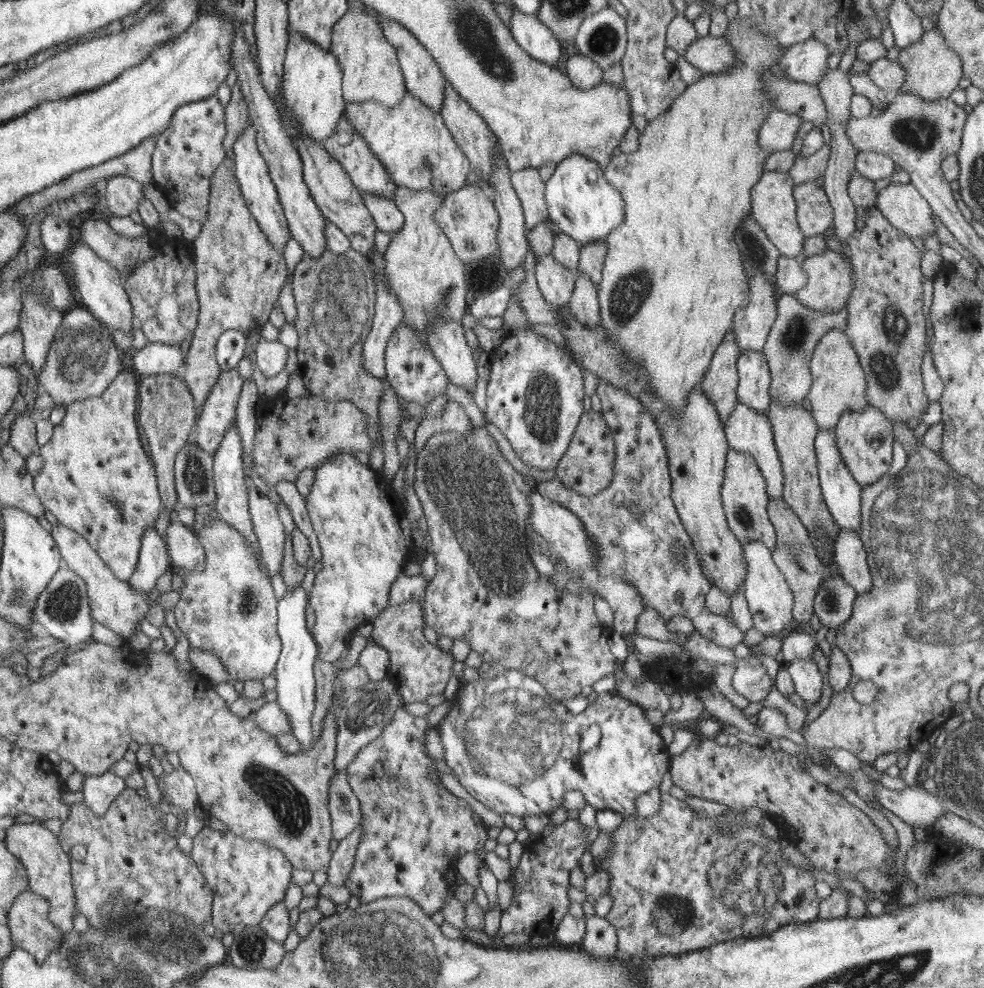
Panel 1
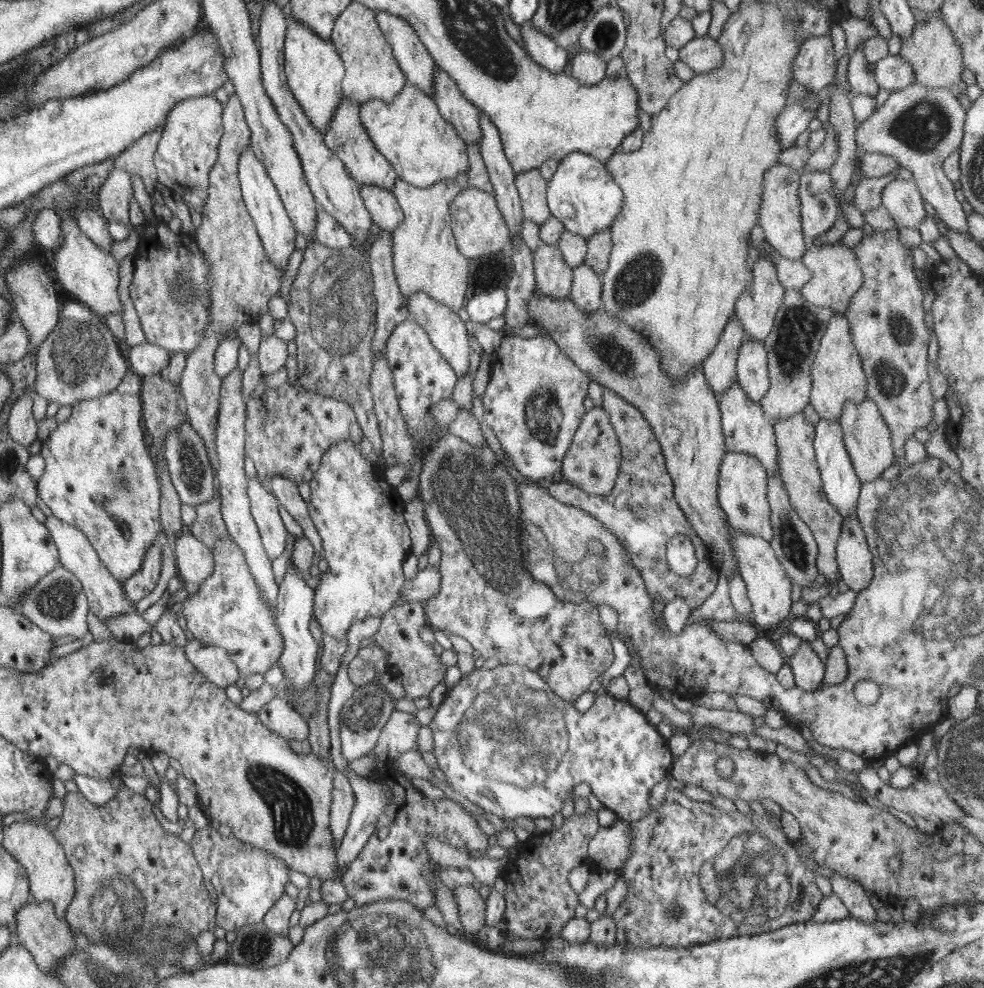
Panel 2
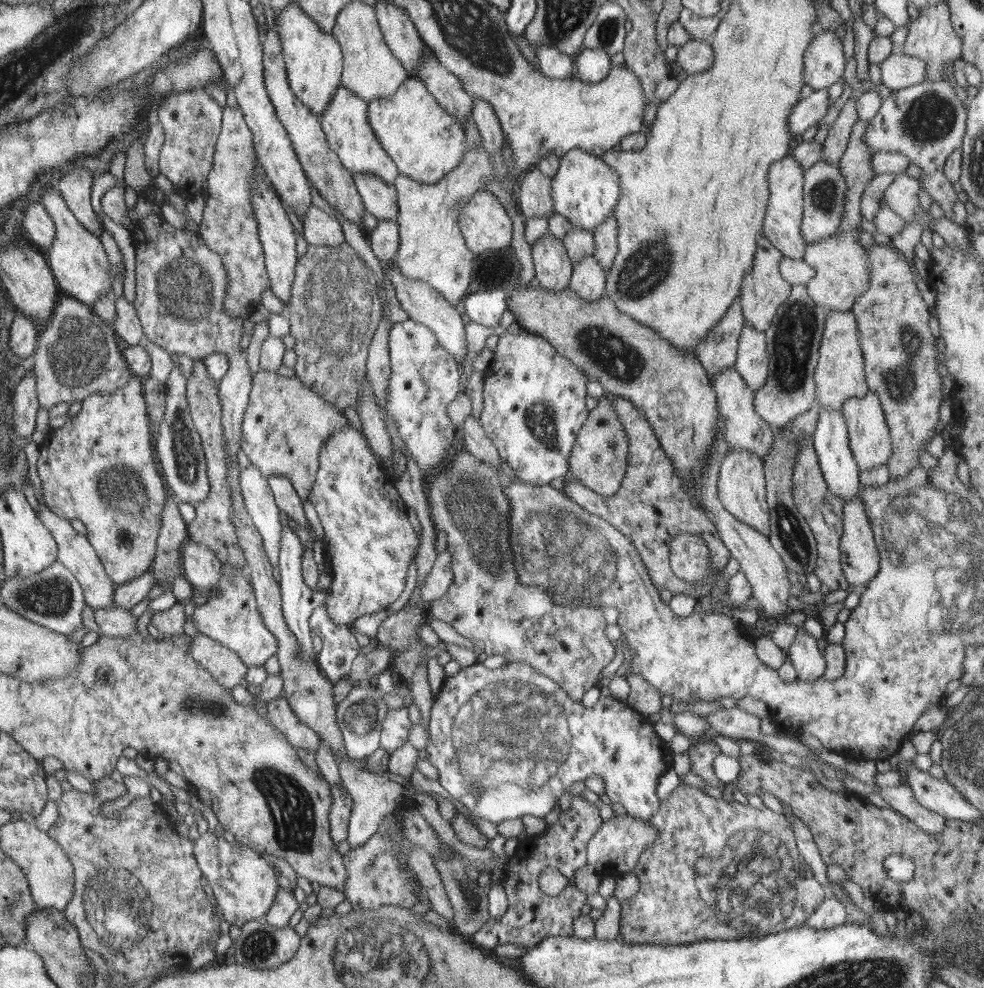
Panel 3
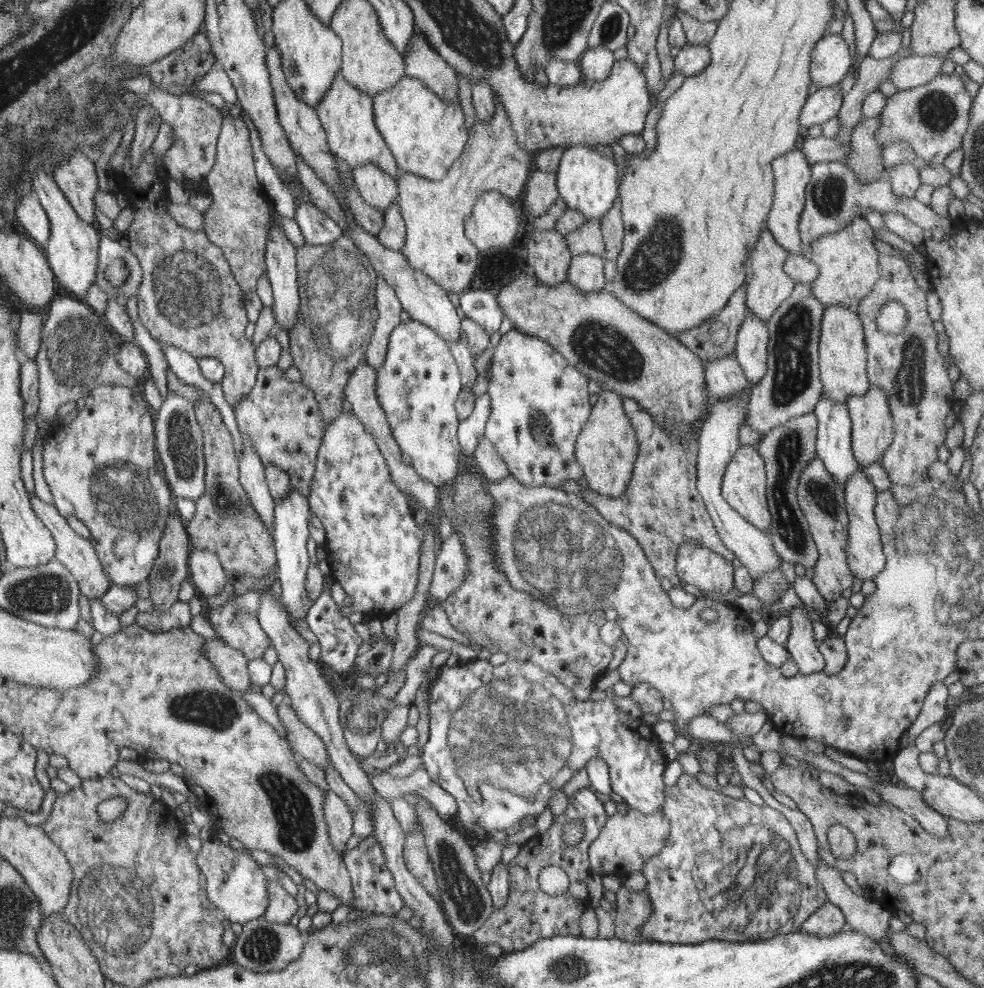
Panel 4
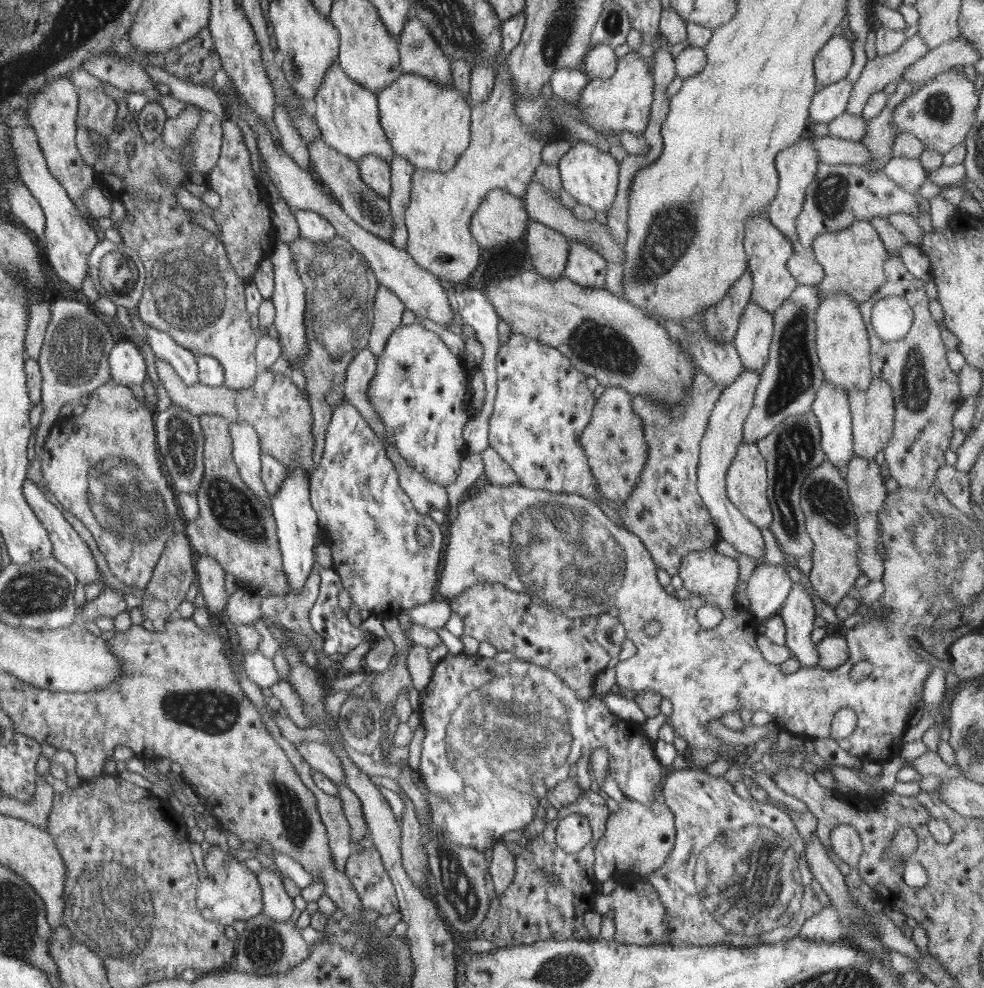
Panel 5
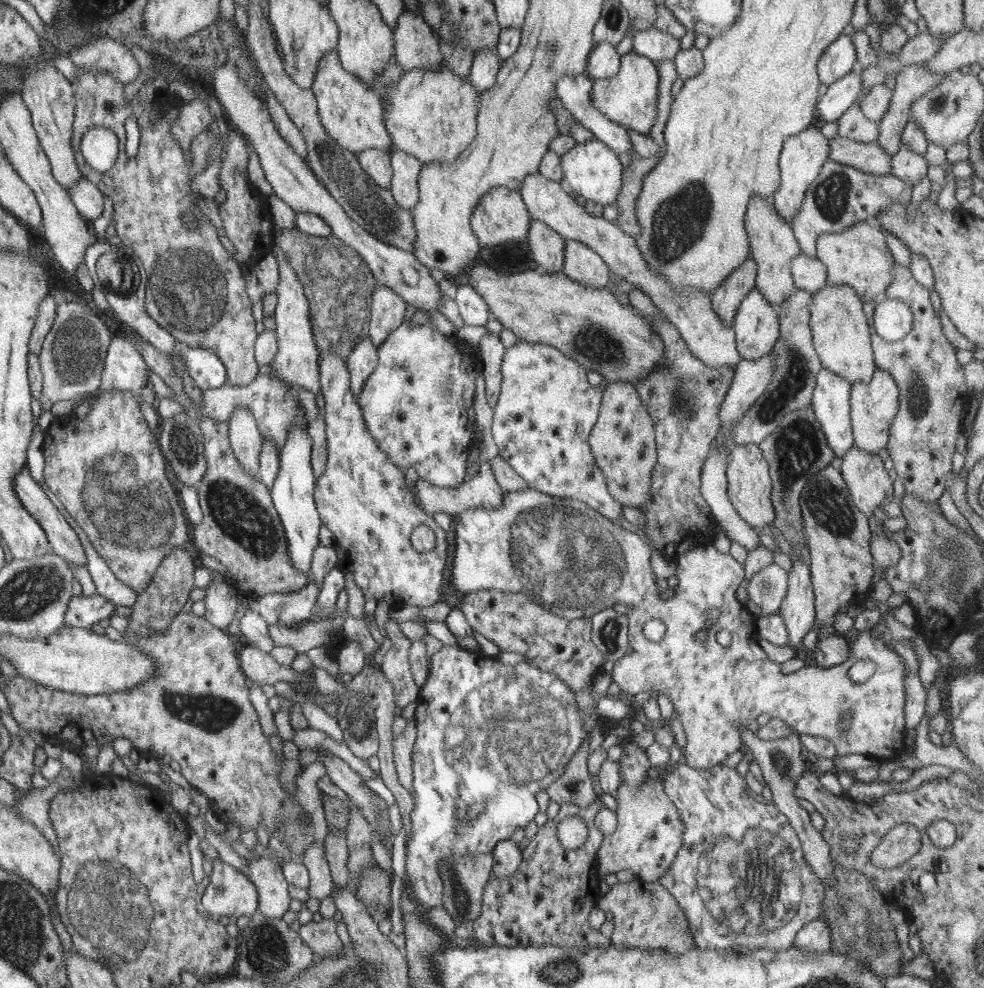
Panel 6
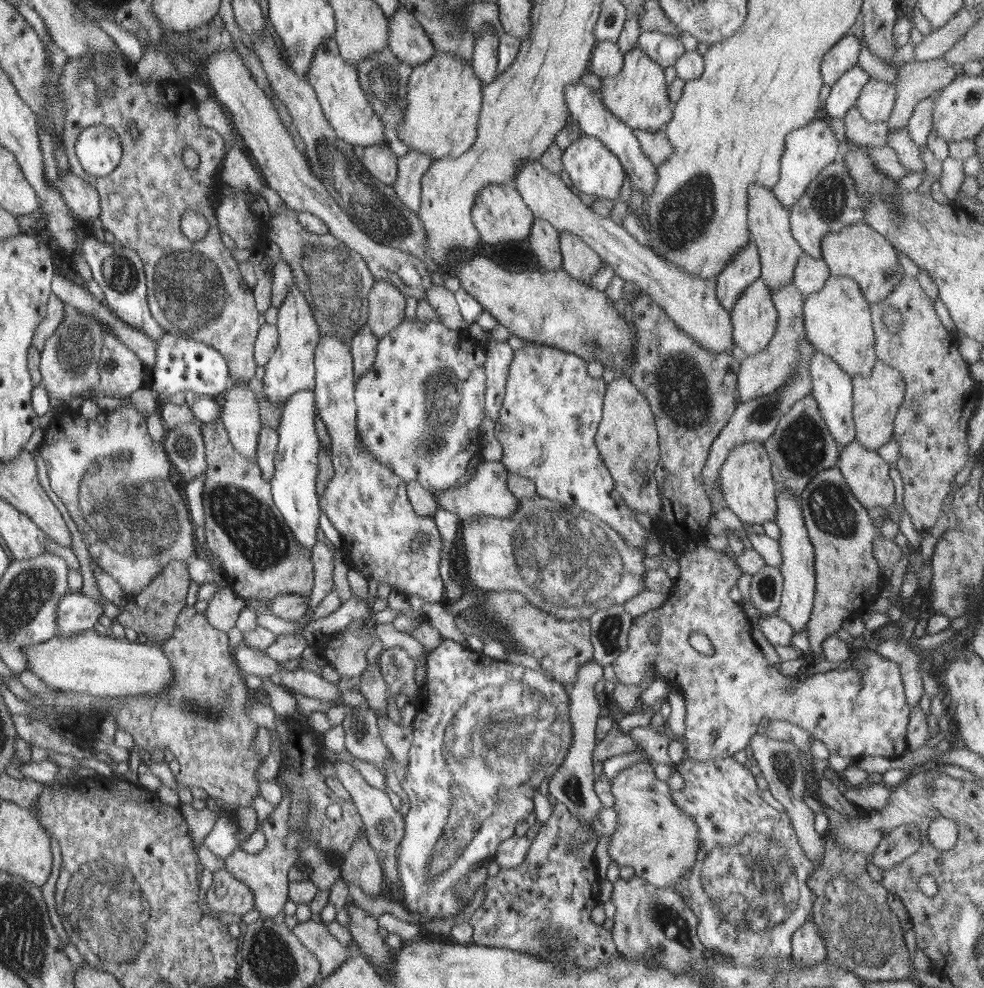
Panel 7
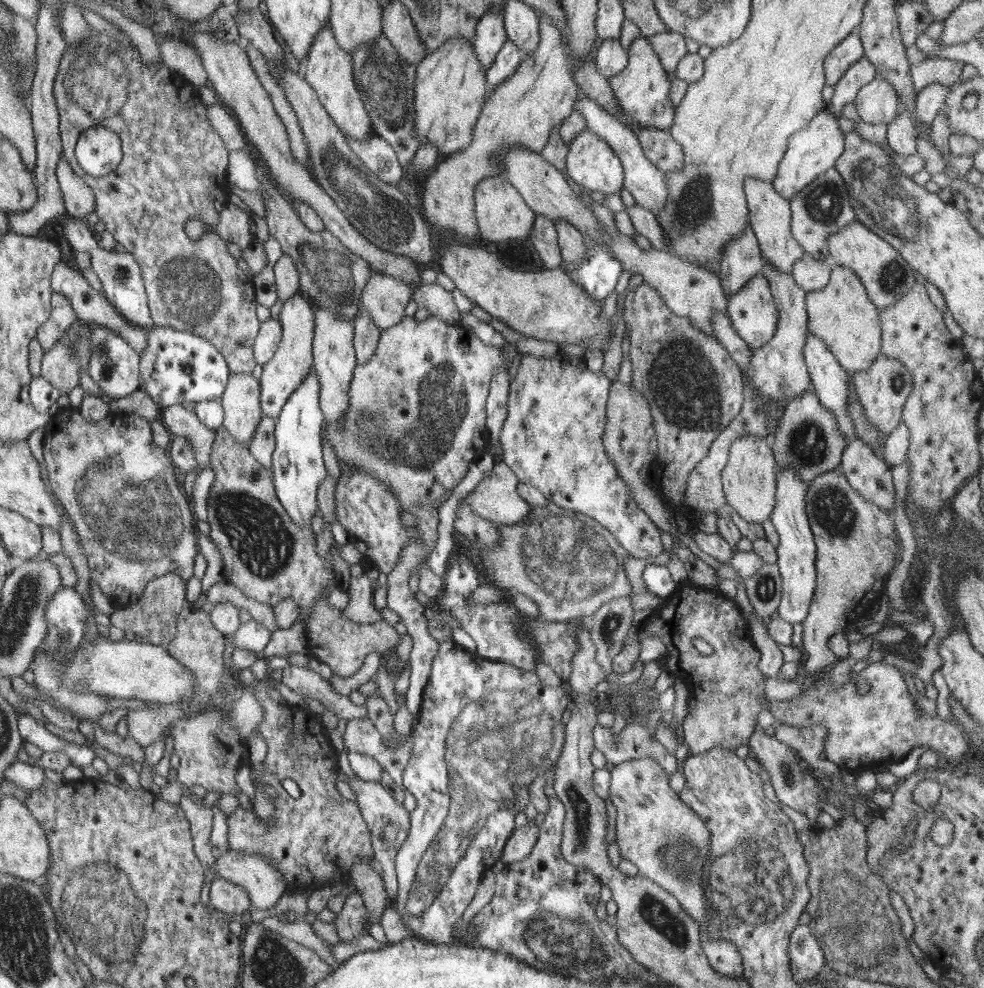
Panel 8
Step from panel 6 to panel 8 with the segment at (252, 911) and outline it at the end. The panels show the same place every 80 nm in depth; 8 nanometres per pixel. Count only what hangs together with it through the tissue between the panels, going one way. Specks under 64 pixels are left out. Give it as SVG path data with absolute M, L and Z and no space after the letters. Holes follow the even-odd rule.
M216 876L211 883L208 894L210 903L217 910L228 914L227 923L235 924L232 934L234 936L242 936L246 920L241 920L240 915L246 916L252 908L248 893L232 881Z

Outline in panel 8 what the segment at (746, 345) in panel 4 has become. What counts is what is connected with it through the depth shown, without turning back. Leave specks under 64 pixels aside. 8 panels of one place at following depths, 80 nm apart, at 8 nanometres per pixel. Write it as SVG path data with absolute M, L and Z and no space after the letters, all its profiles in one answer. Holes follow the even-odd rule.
M760 272L754 278L751 278L736 294L731 296L727 304L727 310L732 328L736 334L748 344L750 350L755 351L764 347L776 333L779 313L774 304L774 297L771 293L769 280Z

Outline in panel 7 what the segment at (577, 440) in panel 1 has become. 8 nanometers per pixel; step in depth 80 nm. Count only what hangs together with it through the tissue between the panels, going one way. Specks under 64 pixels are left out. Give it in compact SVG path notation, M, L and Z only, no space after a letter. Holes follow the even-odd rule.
M620 377L614 379L606 388L605 399L603 402L603 417L600 421L596 437L594 438L596 447L603 459L611 477L614 479L615 489L623 496L625 503L638 512L648 514L654 520L658 521L663 515L661 498L659 497L659 488L654 469L660 460L657 428L654 415L647 398L642 392L636 389L629 377Z

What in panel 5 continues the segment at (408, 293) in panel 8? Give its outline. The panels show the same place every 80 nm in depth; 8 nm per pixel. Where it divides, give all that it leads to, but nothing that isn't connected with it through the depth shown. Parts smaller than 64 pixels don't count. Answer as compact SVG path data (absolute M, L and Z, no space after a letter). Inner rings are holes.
M380 285L378 292L376 292L376 302L374 302L373 308L374 320L368 350L374 354L374 357L378 358L384 352L391 333L398 326L401 326L405 306L397 294Z

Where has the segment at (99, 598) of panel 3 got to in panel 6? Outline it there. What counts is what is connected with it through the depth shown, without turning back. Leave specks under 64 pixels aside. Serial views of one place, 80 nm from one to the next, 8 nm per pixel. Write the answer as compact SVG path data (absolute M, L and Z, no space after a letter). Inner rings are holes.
M28 467L15 476L14 489L23 507L43 525L51 551L67 560L69 566L72 562L87 566L87 556L78 536L74 534L72 526L64 520L60 510L52 504L52 500L48 500L46 492L30 476Z

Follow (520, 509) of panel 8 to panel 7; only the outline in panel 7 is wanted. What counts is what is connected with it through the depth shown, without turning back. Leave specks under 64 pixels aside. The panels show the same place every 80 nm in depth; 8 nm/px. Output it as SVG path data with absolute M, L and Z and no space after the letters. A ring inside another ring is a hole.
M482 461L477 466L477 471L472 478L462 487L449 488L446 492L435 492L439 508L449 510L459 516L461 520L470 517L487 514L498 518L508 518L517 510L518 502L521 500L514 496L508 488L507 468L501 461Z

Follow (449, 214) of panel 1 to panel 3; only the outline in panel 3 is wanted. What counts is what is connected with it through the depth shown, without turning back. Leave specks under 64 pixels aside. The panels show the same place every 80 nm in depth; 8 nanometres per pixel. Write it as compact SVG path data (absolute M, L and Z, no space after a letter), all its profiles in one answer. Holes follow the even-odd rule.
M481 190L463 208L459 215L459 227L465 236L469 249L476 254L486 254L487 251L493 252L505 248L507 251L511 247L513 239L513 224L511 216L498 201L498 198L486 190Z

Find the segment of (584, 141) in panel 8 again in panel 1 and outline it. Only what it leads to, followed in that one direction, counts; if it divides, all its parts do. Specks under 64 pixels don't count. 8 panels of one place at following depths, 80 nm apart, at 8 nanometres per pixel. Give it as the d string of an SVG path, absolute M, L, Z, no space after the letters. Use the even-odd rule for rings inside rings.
M573 154L561 160L553 175L545 182L545 203L548 207L549 218L558 231L571 236L581 246L604 241L610 231L624 220L624 203L618 189L606 180L604 169L588 157Z

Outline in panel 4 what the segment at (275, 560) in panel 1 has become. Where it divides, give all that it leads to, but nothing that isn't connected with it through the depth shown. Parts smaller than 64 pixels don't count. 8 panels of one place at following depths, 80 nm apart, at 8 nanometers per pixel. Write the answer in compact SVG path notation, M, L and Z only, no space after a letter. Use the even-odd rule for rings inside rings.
M242 446L239 462L239 481L247 491L252 506L273 534L275 500L270 494L265 467L254 446Z

